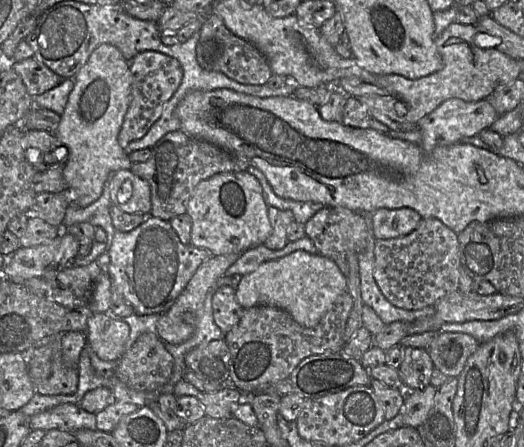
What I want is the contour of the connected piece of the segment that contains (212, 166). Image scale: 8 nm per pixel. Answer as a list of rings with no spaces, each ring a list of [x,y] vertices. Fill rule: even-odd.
[[[178,130],[162,137],[152,148],[150,159],[132,164],[130,171],[146,180],[150,186],[149,216],[170,221],[176,216],[186,214],[187,202],[201,181],[220,173],[244,172],[249,167],[247,163],[224,149]]]

